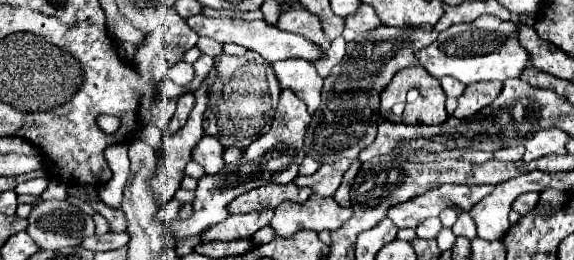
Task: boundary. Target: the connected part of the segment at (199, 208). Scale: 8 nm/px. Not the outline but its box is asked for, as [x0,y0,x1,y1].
[167,89,311,239]

